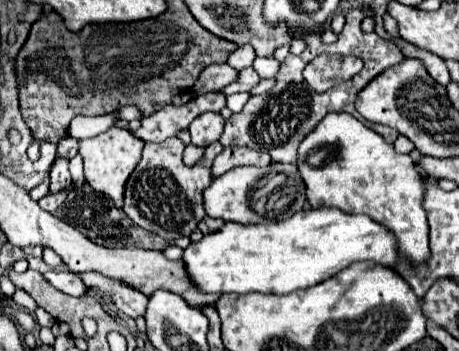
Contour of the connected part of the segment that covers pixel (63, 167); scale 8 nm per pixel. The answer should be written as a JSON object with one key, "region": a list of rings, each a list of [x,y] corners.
{"region":[[[57,157],[53,167],[51,167],[51,193],[57,193],[57,191],[61,191],[69,185],[71,185],[69,159],[67,157]]]}

